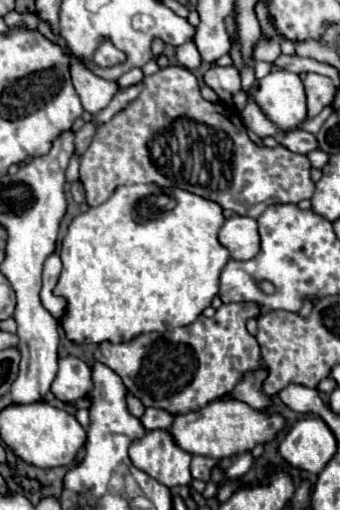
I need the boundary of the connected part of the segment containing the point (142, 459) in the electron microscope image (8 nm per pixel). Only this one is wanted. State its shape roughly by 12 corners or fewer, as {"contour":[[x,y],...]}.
{"contour":[[167,430],[133,442],[129,458],[167,488],[191,482],[191,454]]}

